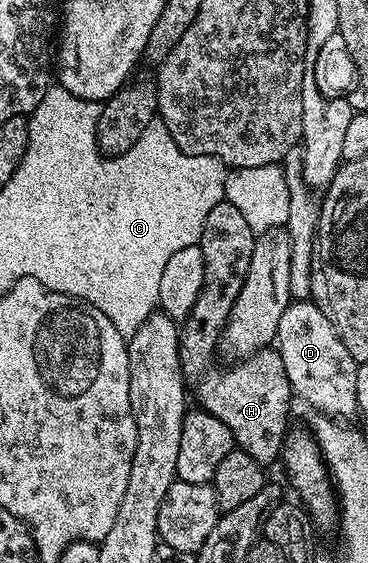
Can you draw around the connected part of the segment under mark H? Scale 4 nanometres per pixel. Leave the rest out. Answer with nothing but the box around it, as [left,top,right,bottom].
[180,200,294,467]

